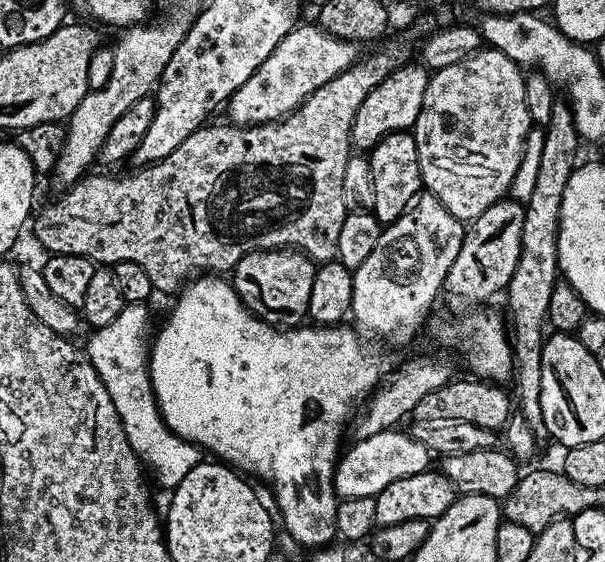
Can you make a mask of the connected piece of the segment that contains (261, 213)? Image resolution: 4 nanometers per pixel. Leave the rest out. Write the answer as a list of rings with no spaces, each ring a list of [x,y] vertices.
[[[406,34],[400,35],[399,38],[389,38],[387,37],[381,45],[374,48],[379,48],[379,50],[372,51],[367,58],[366,55],[359,57],[353,66],[340,72],[340,76],[328,80],[328,84],[316,88],[316,92],[312,92],[312,96],[308,96],[291,114],[279,118],[276,122],[265,122],[259,126],[235,126],[233,124],[213,126],[213,124],[207,124],[196,132],[192,132],[192,136],[188,136],[188,140],[184,140],[184,144],[180,144],[180,148],[176,148],[176,152],[164,156],[159,162],[151,162],[149,166],[135,169],[133,171],[135,174],[122,174],[119,178],[109,178],[106,174],[91,173],[89,176],[81,178],[73,186],[63,189],[62,195],[55,202],[50,202],[42,211],[40,211],[41,209],[37,211],[32,227],[34,226],[34,234],[38,237],[39,244],[50,254],[84,256],[95,264],[135,262],[140,264],[140,268],[144,268],[144,272],[148,272],[148,280],[152,280],[154,289],[159,295],[162,293],[171,294],[171,296],[177,295],[187,283],[207,272],[233,271],[234,265],[254,250],[293,248],[301,250],[316,264],[335,261],[340,240],[340,224],[344,224],[344,216],[348,213],[344,204],[344,168],[352,153],[350,141],[352,120],[356,120],[356,112],[360,112],[360,104],[364,104],[364,96],[368,96],[368,92],[372,92],[372,88],[376,88],[376,84],[380,84],[380,80],[384,80],[392,72],[407,65],[411,59],[409,58],[410,52],[413,48],[415,51],[416,48],[410,43],[410,38]]]

